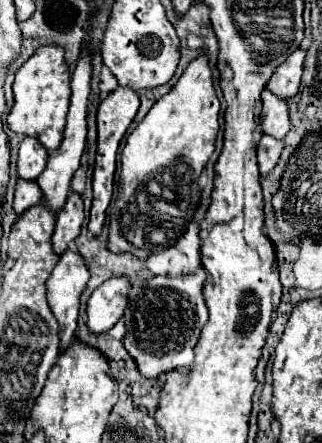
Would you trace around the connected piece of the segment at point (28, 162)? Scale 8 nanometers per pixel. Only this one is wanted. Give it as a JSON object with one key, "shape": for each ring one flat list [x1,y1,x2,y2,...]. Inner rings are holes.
{"shape":[[25,137,19,147,19,159,17,159,17,175,23,179,37,179,39,173,47,167,47,149,35,141,35,137]]}

